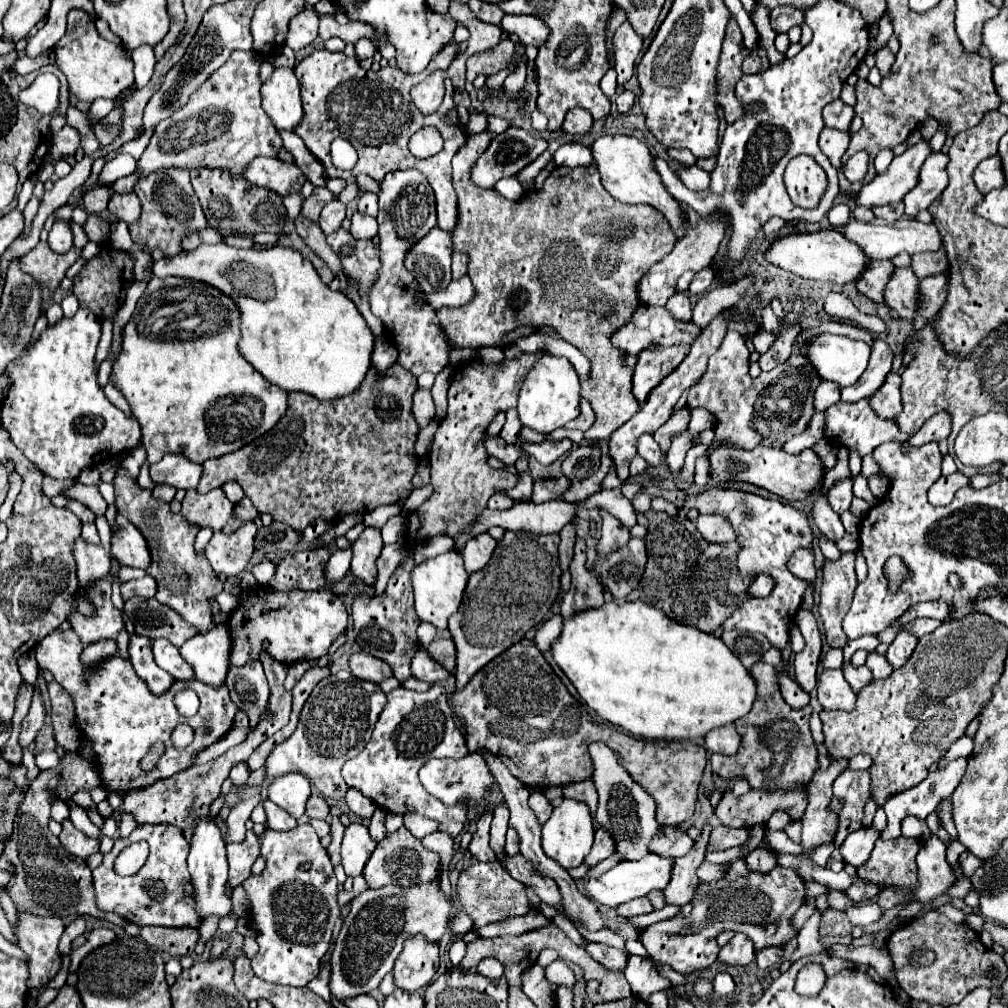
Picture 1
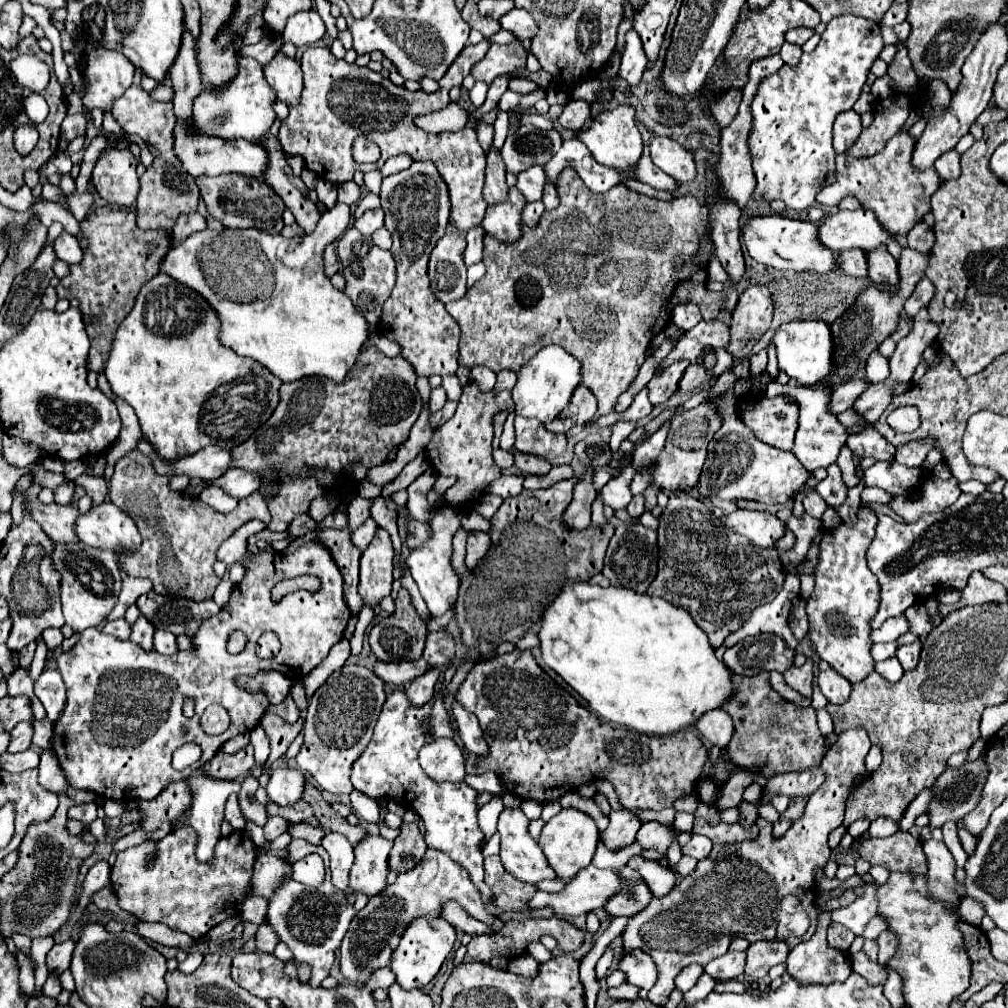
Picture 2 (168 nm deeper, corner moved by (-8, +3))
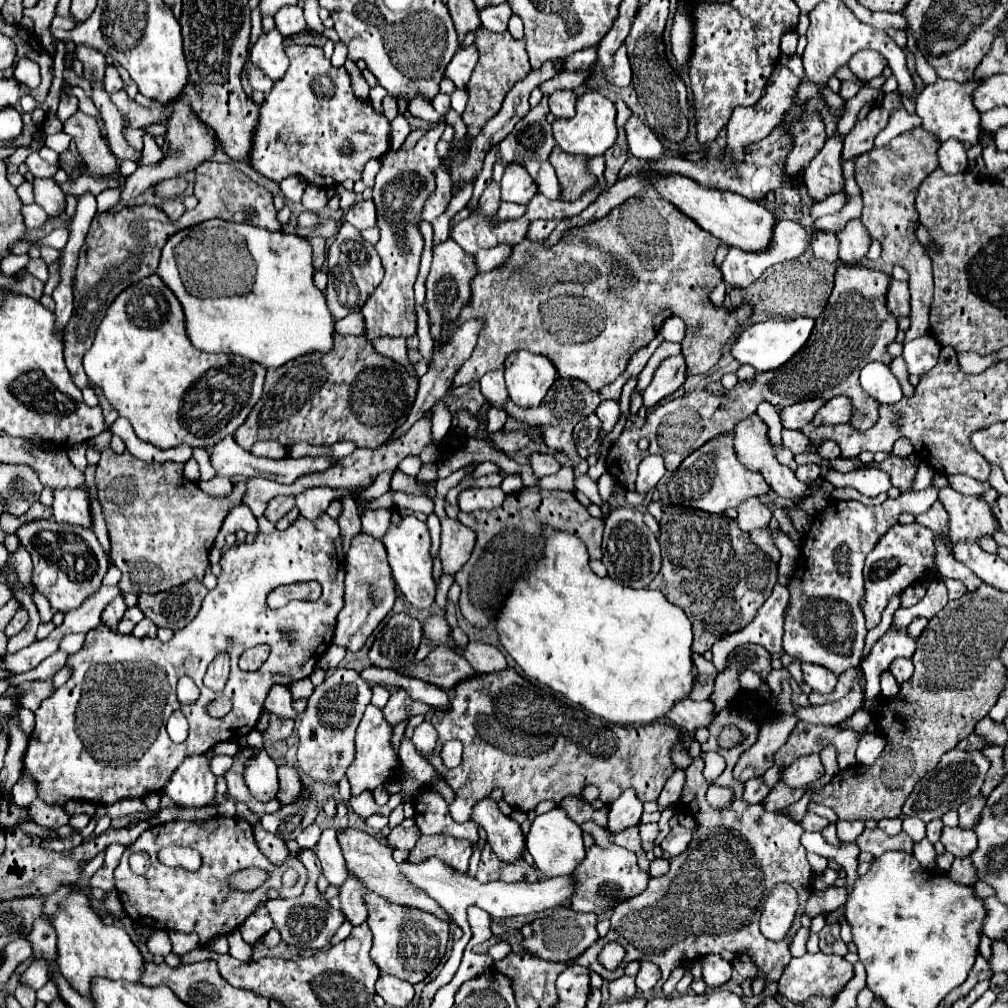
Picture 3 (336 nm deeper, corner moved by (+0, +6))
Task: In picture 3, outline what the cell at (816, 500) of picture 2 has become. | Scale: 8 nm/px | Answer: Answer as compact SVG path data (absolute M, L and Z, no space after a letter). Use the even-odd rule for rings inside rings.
M751 414L743 420L737 422L737 426L733 428L733 448L735 448L735 454L739 458L739 462L743 466L747 466L751 472L759 472L765 482L769 482L771 490L777 494L777 496L783 496L783 498L797 498L805 492L805 484L799 482L795 478L795 474L787 468L787 466L781 466L773 454L773 446L769 444L769 438L767 438L767 424L763 422L763 418L759 414Z

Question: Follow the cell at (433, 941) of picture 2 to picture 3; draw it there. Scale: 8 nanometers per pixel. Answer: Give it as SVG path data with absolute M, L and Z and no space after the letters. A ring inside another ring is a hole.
M365 892L365 904L367 904L367 924L369 930L373 932L371 958L375 960L379 970L397 976L409 984L425 980L437 968L447 950L449 922L437 918L435 914L393 904L373 892Z

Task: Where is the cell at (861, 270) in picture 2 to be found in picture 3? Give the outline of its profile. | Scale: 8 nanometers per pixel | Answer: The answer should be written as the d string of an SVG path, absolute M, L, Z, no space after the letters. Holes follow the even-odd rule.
M815 230L813 238L811 238L811 248L813 248L813 254L817 258L827 260L827 262L839 262L835 234L829 234L829 232L819 234L819 230Z

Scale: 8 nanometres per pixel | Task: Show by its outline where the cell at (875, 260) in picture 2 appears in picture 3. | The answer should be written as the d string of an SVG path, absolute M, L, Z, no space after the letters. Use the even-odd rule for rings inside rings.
M849 220L849 226L837 234L839 240L839 260L843 264L855 264L861 262L869 250L871 236L861 224L861 220Z

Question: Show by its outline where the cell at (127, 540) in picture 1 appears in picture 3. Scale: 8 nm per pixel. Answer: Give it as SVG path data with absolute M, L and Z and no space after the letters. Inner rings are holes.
M53 490L53 518L57 522L67 522L73 526L91 526L89 496L83 490Z

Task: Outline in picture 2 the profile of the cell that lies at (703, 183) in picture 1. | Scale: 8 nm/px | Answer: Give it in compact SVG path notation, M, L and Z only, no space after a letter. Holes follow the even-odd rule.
M653 137L651 139L651 159L657 167L661 167L667 175L671 175L679 183L691 183L697 175L693 155L685 151L679 143L669 137Z

